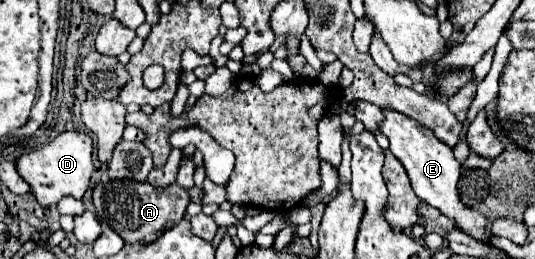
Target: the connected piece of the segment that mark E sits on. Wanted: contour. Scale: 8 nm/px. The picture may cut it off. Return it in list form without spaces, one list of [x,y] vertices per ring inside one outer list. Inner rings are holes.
[[[382,108],[382,112],[384,112],[384,120],[378,126],[380,126],[382,134],[390,140],[390,152],[406,168],[416,196],[420,196],[420,200],[424,200],[426,204],[438,208],[442,214],[454,218],[456,224],[468,236],[488,242],[486,218],[480,212],[470,210],[460,202],[460,196],[456,190],[456,182],[460,178],[460,162],[454,158],[452,148],[448,148],[448,144],[444,144],[442,140],[436,140],[436,136],[432,136],[430,128],[416,124],[416,120],[408,120],[408,116],[404,116],[402,112],[396,112],[392,108]]]

